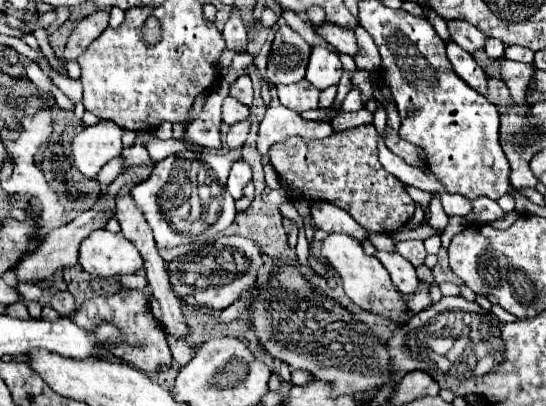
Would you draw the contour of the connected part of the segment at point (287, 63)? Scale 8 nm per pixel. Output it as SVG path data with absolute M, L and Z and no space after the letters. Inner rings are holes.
M283 25L275 33L267 63L267 79L273 85L297 83L305 77L311 47L291 27Z

